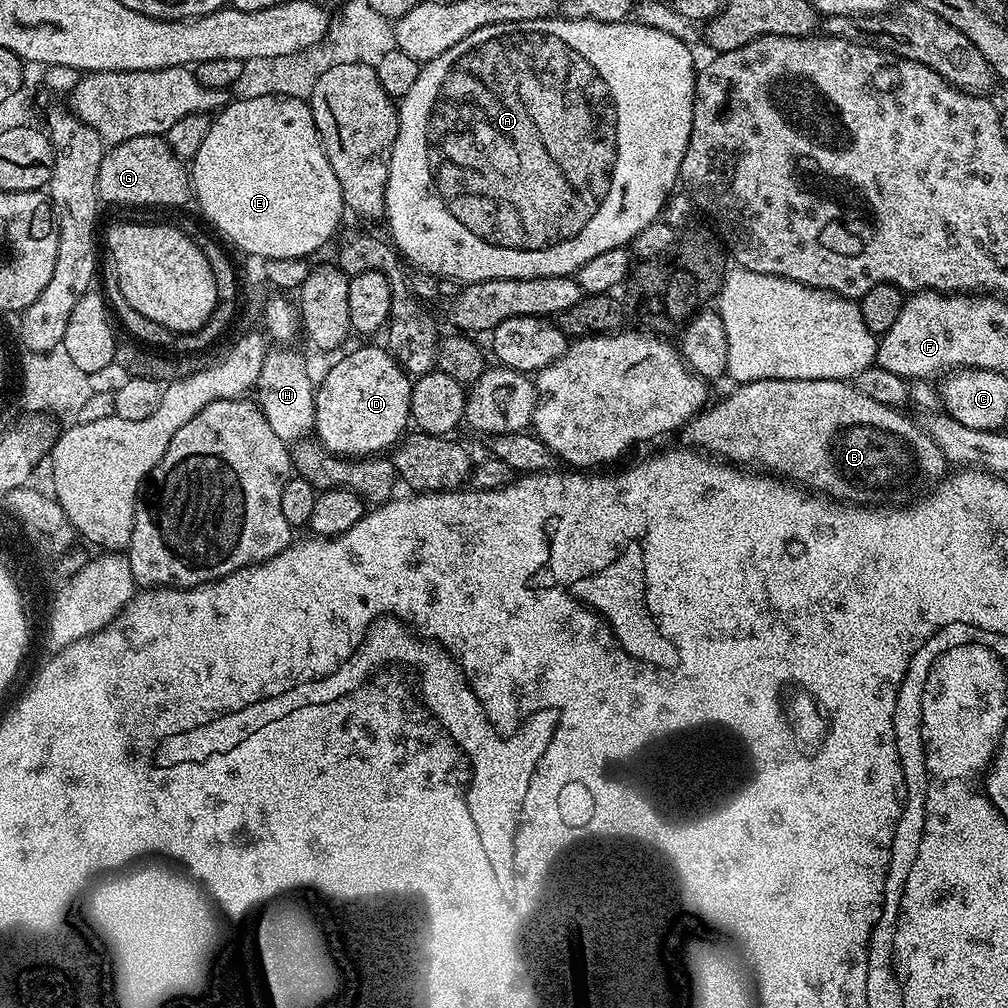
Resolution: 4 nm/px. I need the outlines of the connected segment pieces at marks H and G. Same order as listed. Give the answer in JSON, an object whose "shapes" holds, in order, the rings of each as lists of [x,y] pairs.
{"shapes":[[[[276,346],[273,352],[272,349],[265,351],[262,374],[258,374],[254,389],[254,400],[278,438],[285,442],[299,442],[311,437],[316,427],[316,388],[303,358],[288,348]]],[[[143,136],[130,138],[121,144],[111,145],[102,158],[102,166],[98,166],[98,186],[96,195],[108,204],[137,204],[140,208],[160,208],[165,204],[172,208],[175,204],[184,204],[193,195],[190,183],[190,172],[185,161],[172,152],[164,136]]]]}

